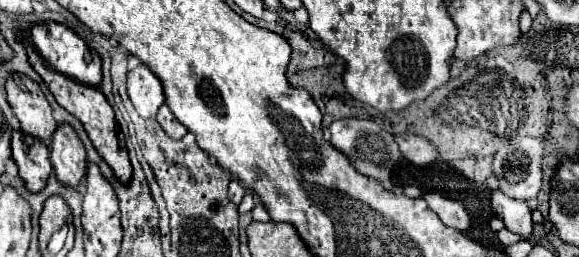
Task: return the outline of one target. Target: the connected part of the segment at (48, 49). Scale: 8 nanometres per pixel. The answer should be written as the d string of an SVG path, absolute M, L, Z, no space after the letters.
M52 20L42 22L42 24L34 24L32 26L32 42L52 70L66 74L66 76L70 76L82 84L90 84L90 86L98 86L102 82L98 52L88 48L86 42L80 36L76 36L70 28L66 28L64 24L58 24Z

